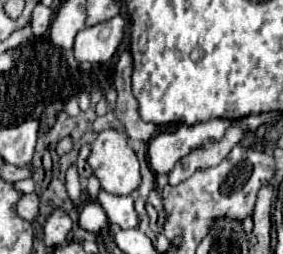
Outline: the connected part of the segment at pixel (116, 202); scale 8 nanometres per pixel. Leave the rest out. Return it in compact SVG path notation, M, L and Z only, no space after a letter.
M101 191L97 201L105 209L105 213L109 217L109 223L113 227L119 227L119 229L135 229L135 227L139 227L141 219L139 219L139 215L135 211L135 203L133 203L131 195L119 197L119 195L111 195L107 191Z

